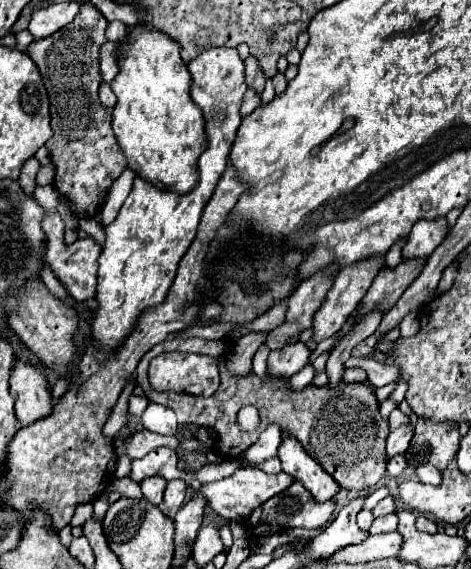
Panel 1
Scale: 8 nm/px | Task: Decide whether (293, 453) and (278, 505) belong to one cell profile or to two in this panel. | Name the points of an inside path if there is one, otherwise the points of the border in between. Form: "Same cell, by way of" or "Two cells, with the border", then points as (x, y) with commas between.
Two cells, with the border (294, 481), (299, 481), (301, 484), (304, 484), (305, 488), (310, 492), (310, 495), (317, 502), (323, 503), (328, 501), (334, 501)

